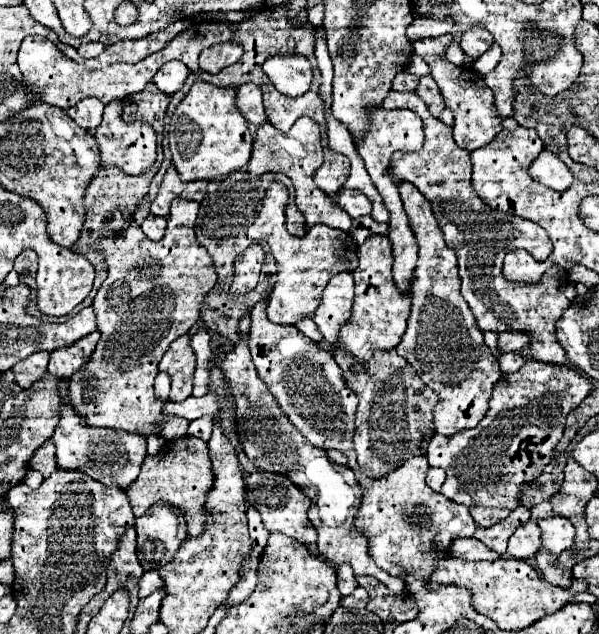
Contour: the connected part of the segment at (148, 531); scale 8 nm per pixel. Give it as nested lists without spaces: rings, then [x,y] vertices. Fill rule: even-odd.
[[[156,503],[142,517],[136,517],[138,559],[144,571],[160,569],[174,559],[182,541],[188,539],[184,511]]]

